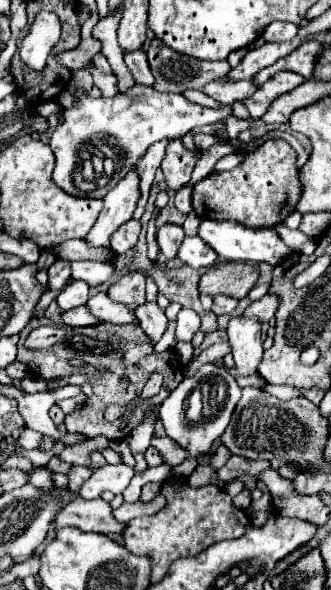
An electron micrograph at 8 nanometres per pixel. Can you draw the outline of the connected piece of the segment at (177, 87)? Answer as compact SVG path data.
M157 37L151 41L147 57L155 77L153 87L167 93L203 89L209 81L225 77L231 71L231 65L227 61L203 61L181 55L171 47L165 47L165 43L161 43Z

